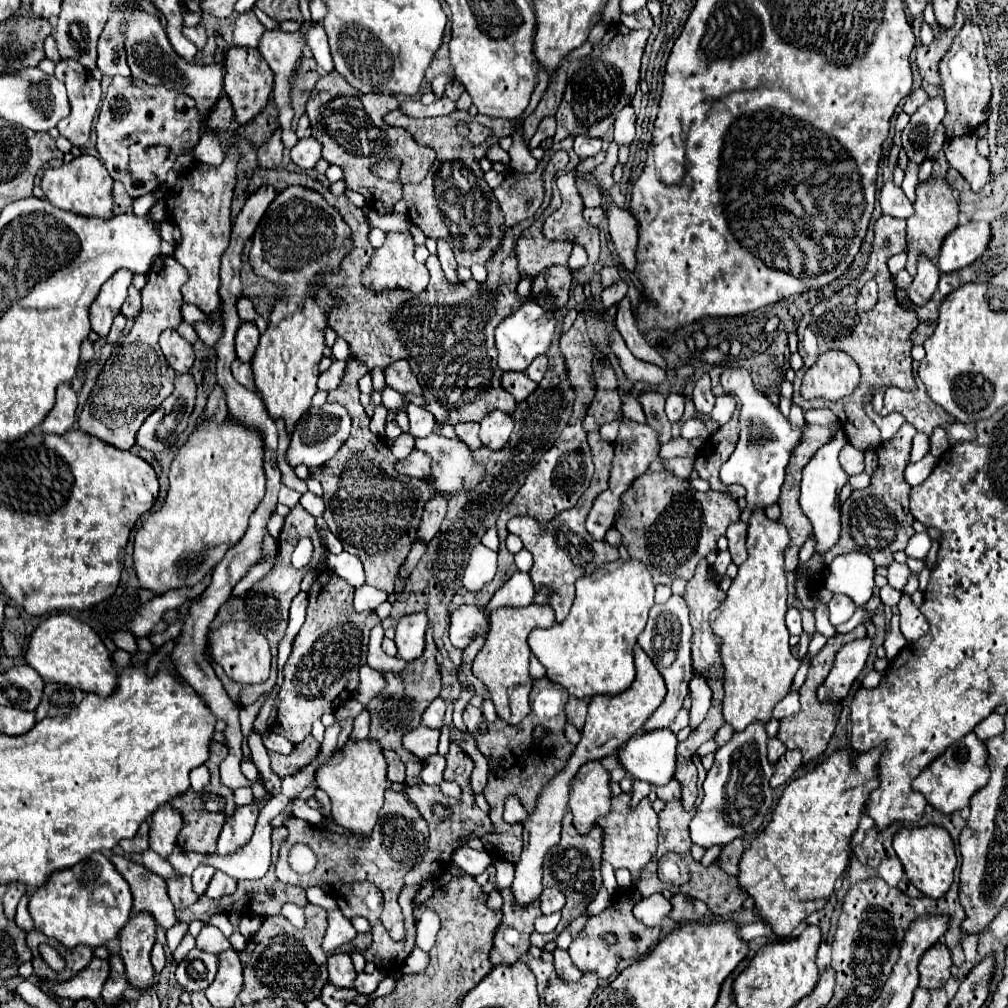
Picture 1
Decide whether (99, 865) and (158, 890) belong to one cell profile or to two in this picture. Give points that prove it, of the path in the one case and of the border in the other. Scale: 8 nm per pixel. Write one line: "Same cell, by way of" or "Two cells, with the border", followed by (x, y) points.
Two cells, with the border (108, 853), (112, 865), (124, 877), (125, 882), (128, 882), (129, 890), (133, 897), (132, 909), (134, 913)

